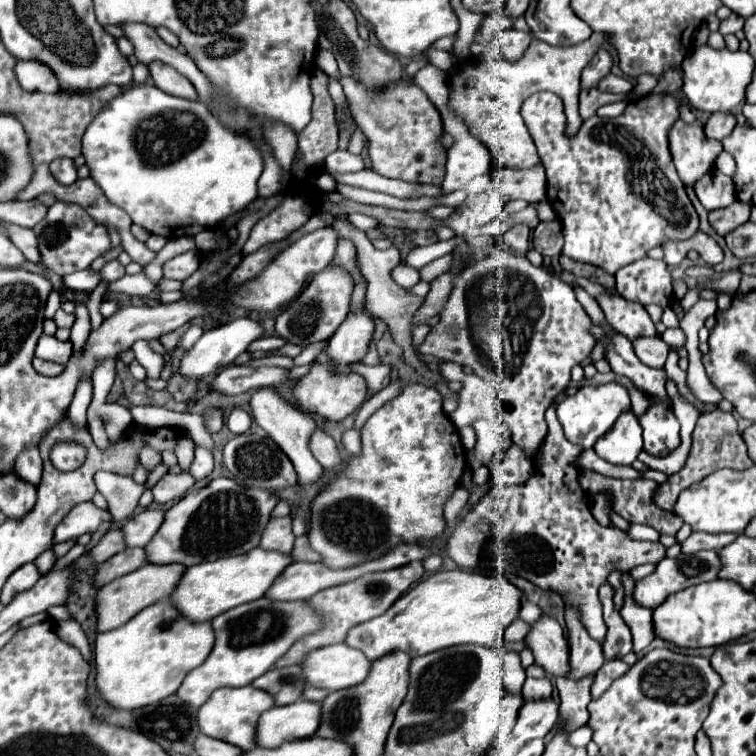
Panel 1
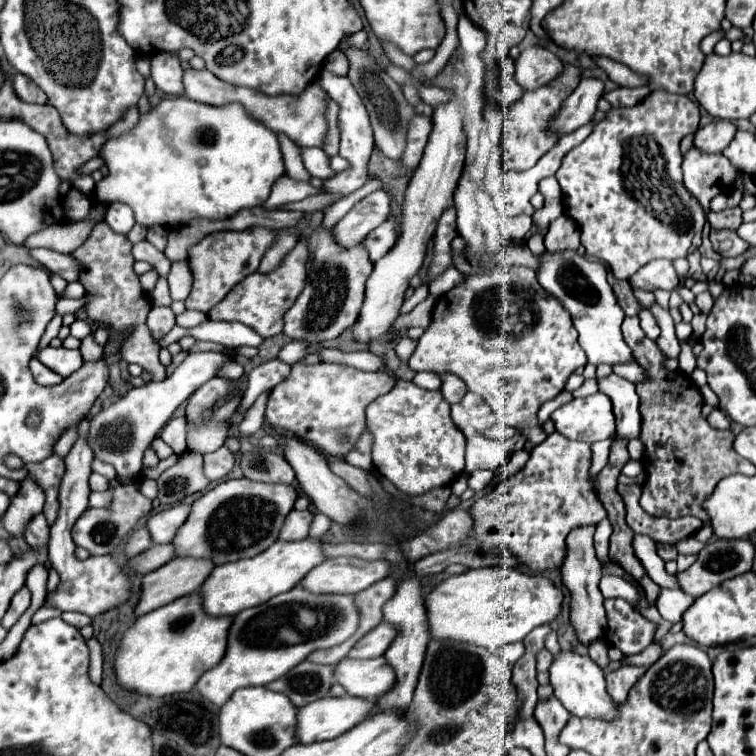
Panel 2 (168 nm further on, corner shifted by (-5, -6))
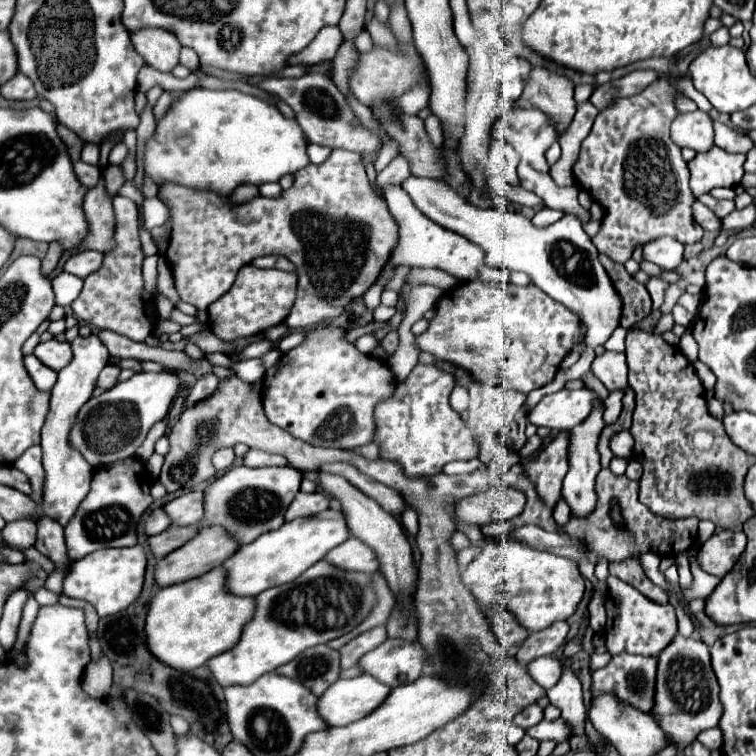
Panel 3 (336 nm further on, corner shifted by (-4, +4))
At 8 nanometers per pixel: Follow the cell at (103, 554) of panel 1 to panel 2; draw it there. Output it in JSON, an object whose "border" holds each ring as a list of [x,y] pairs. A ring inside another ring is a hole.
{"border":[[[142,527],[142,529],[138,529],[138,531],[134,531],[134,533],[130,535],[130,539],[128,539],[128,543],[126,543],[124,555],[126,555],[126,557],[136,557],[138,553],[146,551],[150,545],[152,545],[150,535],[148,535],[148,531]]]}

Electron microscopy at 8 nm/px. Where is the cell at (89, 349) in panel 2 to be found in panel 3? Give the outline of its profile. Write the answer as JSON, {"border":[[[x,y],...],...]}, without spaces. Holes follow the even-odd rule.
{"border":[[[97,335],[77,337],[71,343],[71,349],[73,349],[73,359],[59,373],[59,379],[57,379],[53,391],[51,391],[49,415],[47,415],[45,425],[43,425],[43,431],[41,431],[43,469],[45,469],[41,511],[43,511],[43,515],[53,517],[63,527],[69,523],[69,519],[77,511],[79,503],[89,493],[89,483],[91,483],[91,477],[93,477],[93,467],[81,457],[79,451],[71,449],[71,445],[69,445],[69,431],[71,431],[71,425],[75,421],[77,411],[91,397],[91,393],[95,389],[97,375],[101,373],[101,369],[107,365],[107,359],[109,359],[109,351],[99,341]]]}

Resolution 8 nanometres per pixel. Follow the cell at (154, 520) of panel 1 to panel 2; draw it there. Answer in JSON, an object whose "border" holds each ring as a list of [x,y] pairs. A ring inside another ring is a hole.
{"border":[[[176,505],[166,511],[158,511],[148,517],[146,529],[150,531],[152,543],[170,543],[178,527],[186,521],[190,507],[188,505]]]}

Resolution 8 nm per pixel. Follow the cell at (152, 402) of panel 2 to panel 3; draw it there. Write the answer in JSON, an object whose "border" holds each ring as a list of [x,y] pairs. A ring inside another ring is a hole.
{"border":[[[135,373],[131,379],[117,383],[113,389],[91,397],[79,409],[69,433],[69,445],[93,467],[133,457],[147,431],[167,415],[179,387],[181,381],[177,373]]]}

